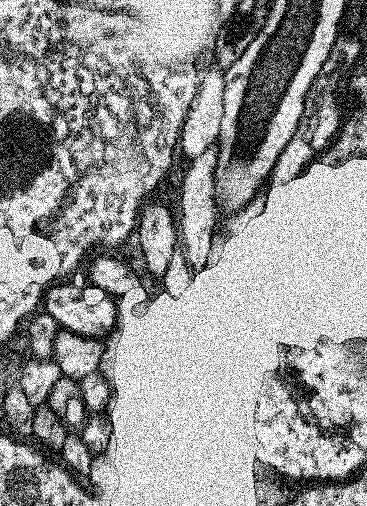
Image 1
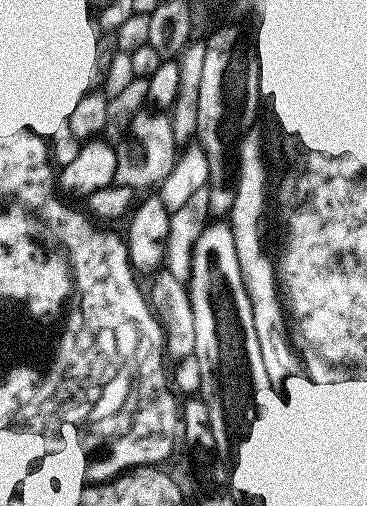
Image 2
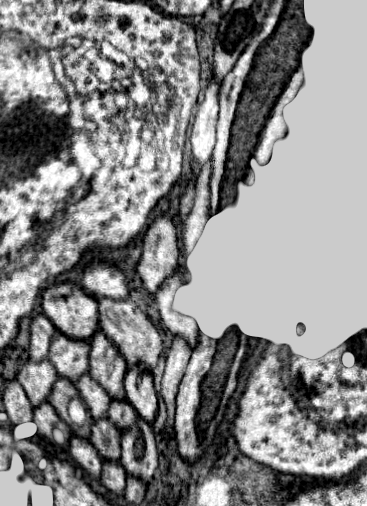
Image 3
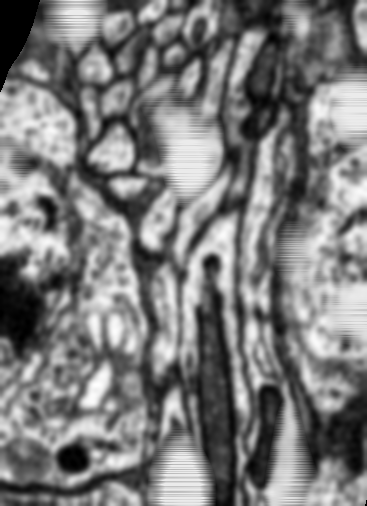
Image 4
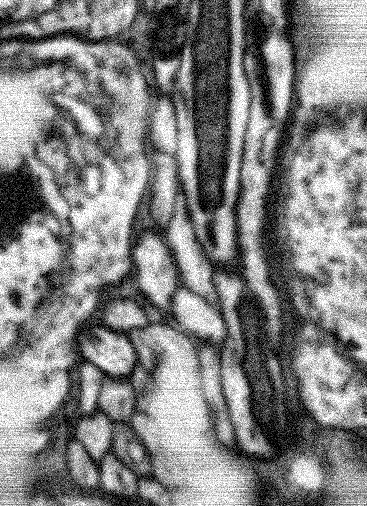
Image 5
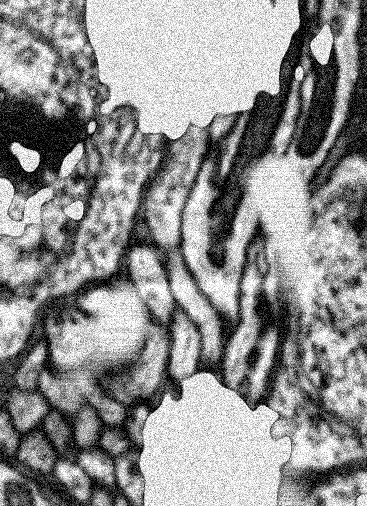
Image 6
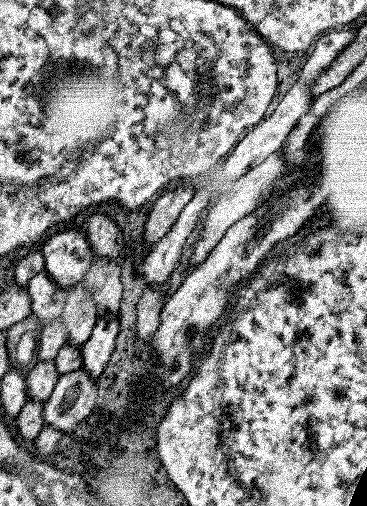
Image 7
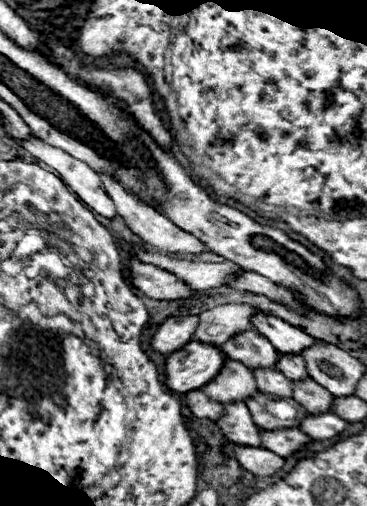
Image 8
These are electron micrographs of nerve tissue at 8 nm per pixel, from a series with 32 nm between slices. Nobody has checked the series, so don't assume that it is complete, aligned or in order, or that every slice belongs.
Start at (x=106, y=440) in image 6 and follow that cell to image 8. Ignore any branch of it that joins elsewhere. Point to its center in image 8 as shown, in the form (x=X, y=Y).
(x=295, y=368)

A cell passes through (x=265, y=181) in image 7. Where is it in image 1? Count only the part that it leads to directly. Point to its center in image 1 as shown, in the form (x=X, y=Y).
(x=197, y=224)

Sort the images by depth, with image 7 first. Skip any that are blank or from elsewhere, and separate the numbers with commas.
7, 8, 1, 3, 5, 2, 4, 6

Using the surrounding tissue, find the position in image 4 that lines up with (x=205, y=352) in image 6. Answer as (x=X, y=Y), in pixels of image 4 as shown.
(x=227, y=152)

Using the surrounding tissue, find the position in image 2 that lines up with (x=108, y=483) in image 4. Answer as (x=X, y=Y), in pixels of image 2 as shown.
(x=142, y=471)

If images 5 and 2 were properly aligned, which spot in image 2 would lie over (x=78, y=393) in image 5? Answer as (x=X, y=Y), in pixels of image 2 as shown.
(x=50, y=141)

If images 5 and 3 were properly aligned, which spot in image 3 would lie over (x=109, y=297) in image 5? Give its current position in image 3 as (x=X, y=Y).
(x=97, y=265)

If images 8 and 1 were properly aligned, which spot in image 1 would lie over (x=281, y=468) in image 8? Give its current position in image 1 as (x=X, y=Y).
(x=24, y=430)

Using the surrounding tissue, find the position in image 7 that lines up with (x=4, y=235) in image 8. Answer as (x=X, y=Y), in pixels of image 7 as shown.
(x=195, y=62)

